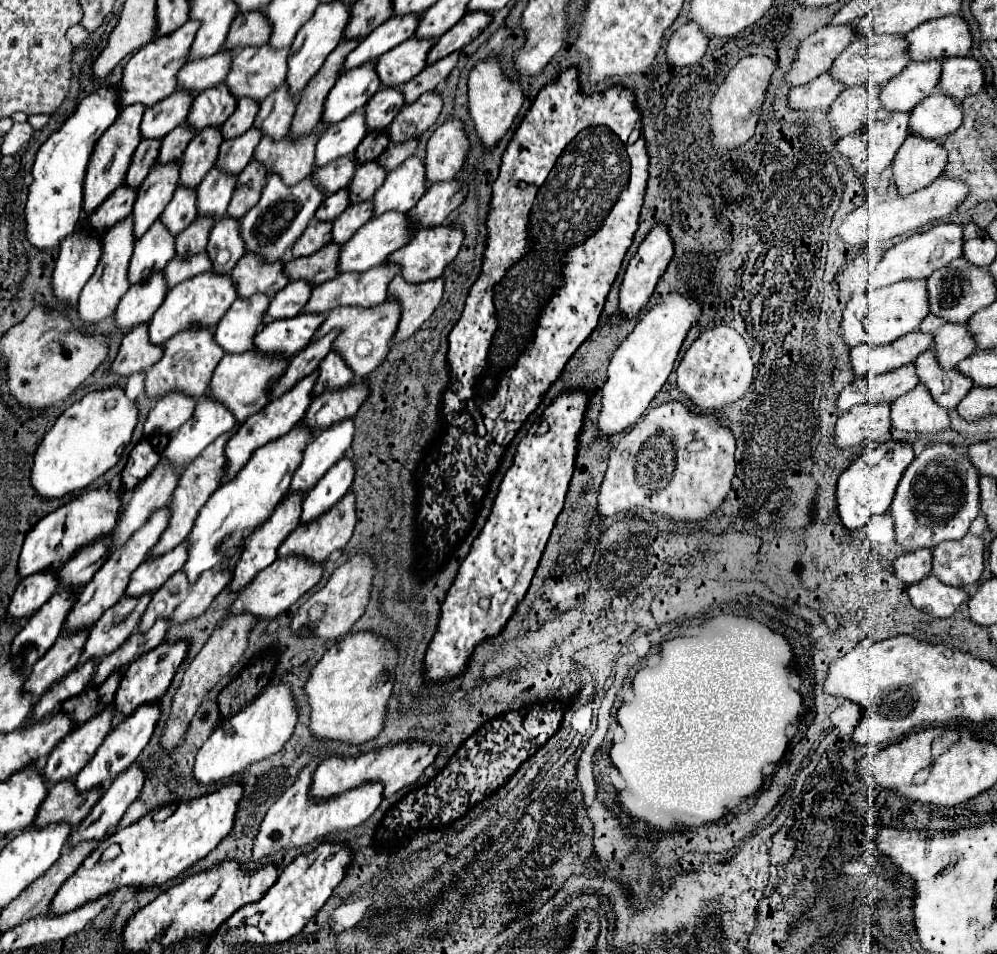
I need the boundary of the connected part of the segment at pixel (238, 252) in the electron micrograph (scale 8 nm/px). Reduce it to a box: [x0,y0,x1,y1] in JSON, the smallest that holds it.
[207,215,245,273]

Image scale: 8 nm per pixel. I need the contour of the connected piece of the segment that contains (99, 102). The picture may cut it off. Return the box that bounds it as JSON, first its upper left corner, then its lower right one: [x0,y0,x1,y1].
[27,87,119,249]

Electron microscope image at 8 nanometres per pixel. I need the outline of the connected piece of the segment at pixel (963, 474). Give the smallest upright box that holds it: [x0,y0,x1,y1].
[889,443,979,551]

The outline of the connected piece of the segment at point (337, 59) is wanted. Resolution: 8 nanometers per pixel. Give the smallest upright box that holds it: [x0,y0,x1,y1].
[289,39,359,137]

